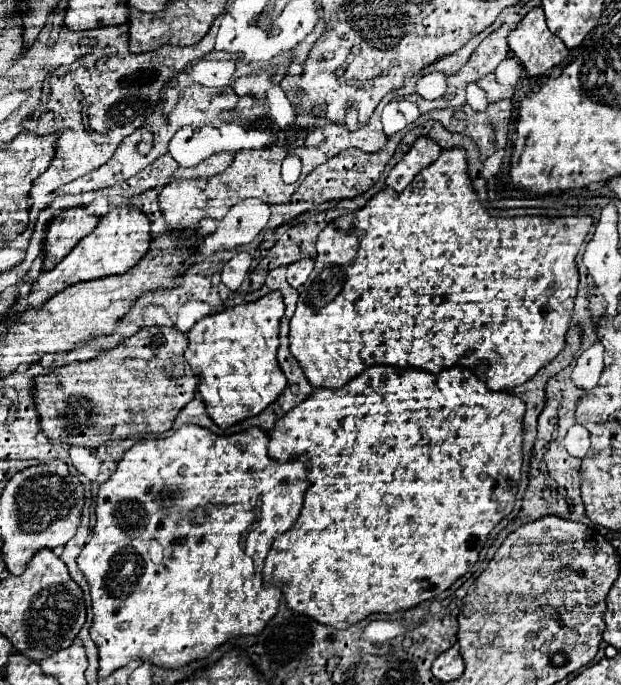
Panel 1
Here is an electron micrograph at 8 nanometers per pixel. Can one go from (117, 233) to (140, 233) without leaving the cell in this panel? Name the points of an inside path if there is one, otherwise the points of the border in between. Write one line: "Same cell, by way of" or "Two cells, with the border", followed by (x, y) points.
Same cell, by way of (130, 241)

